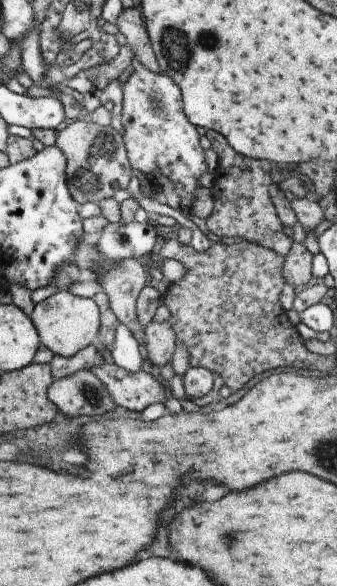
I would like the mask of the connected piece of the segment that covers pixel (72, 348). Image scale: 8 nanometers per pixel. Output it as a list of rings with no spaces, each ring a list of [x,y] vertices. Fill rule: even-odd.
[[[60,290],[35,303],[29,318],[36,328],[39,342],[53,354],[69,358],[96,342],[99,330],[99,309],[92,298],[83,298],[72,295],[68,290]]]

